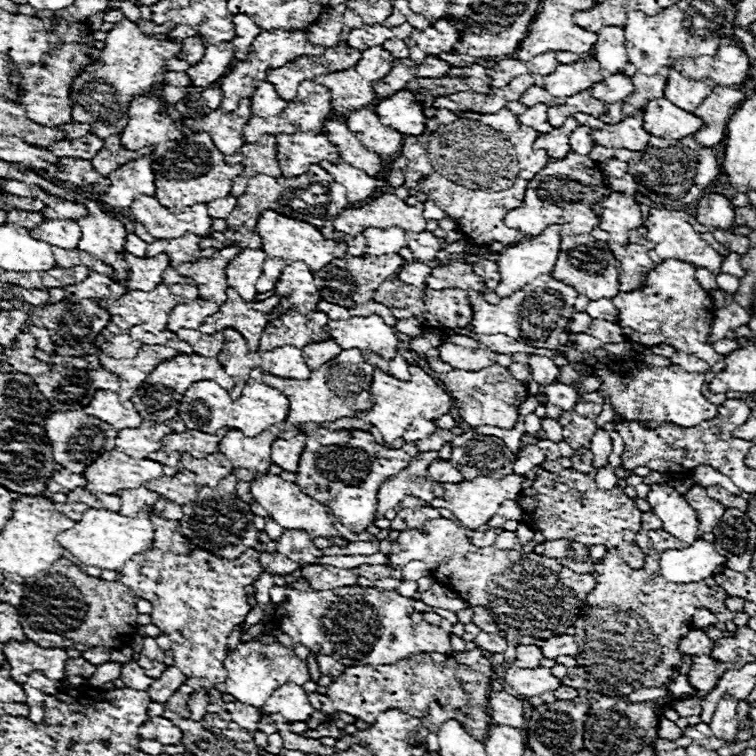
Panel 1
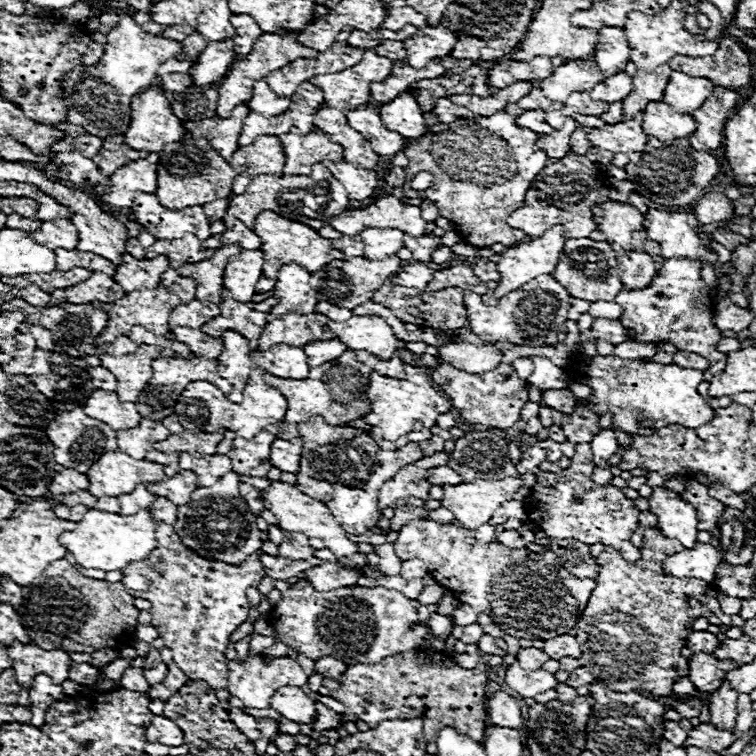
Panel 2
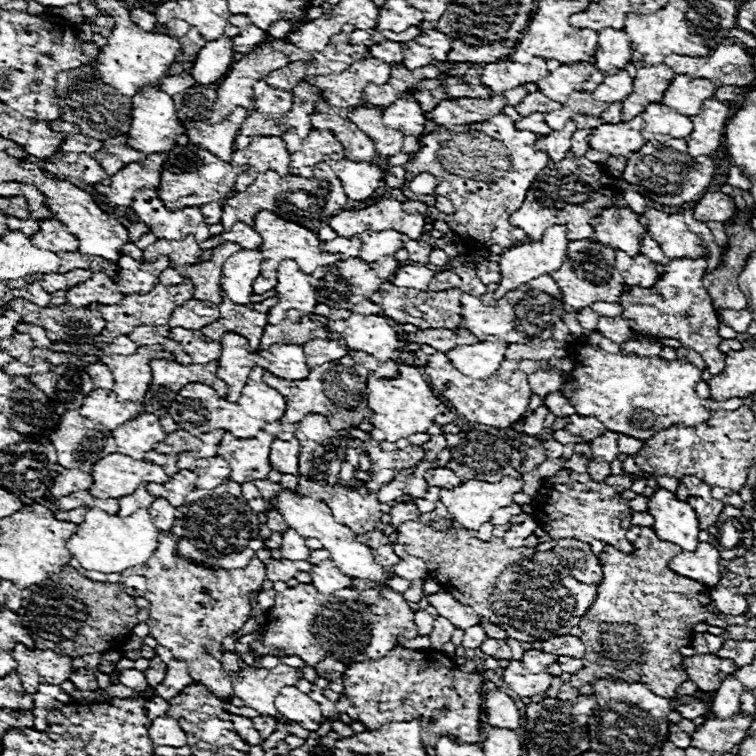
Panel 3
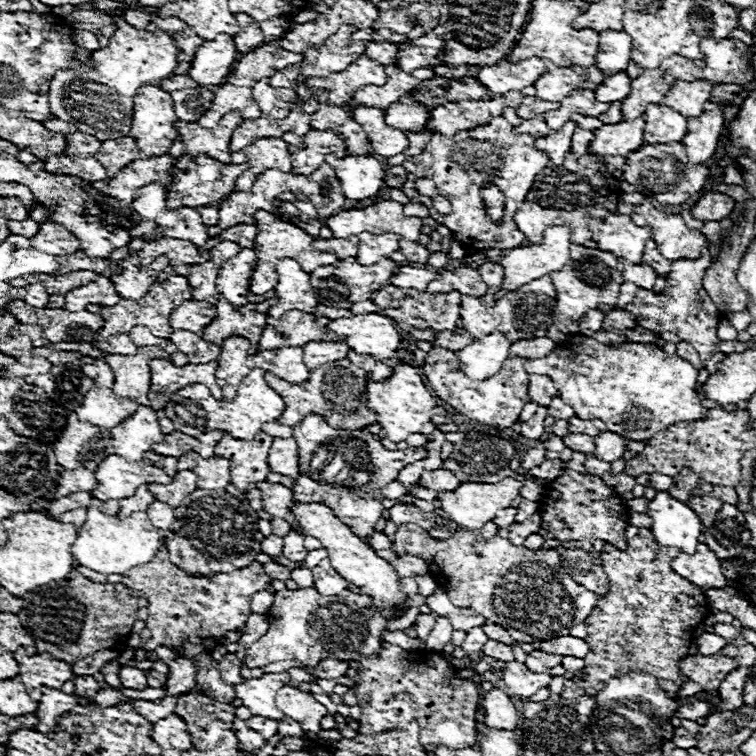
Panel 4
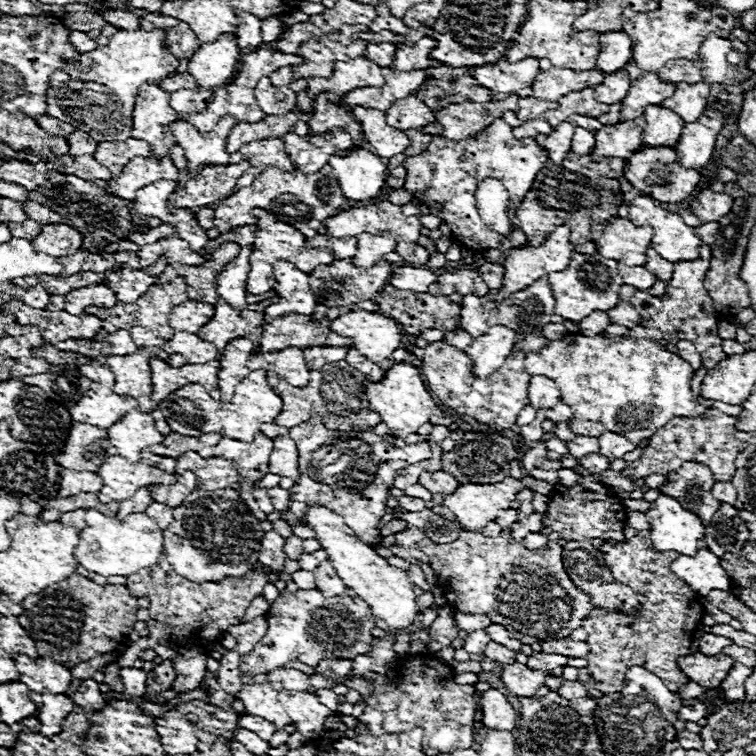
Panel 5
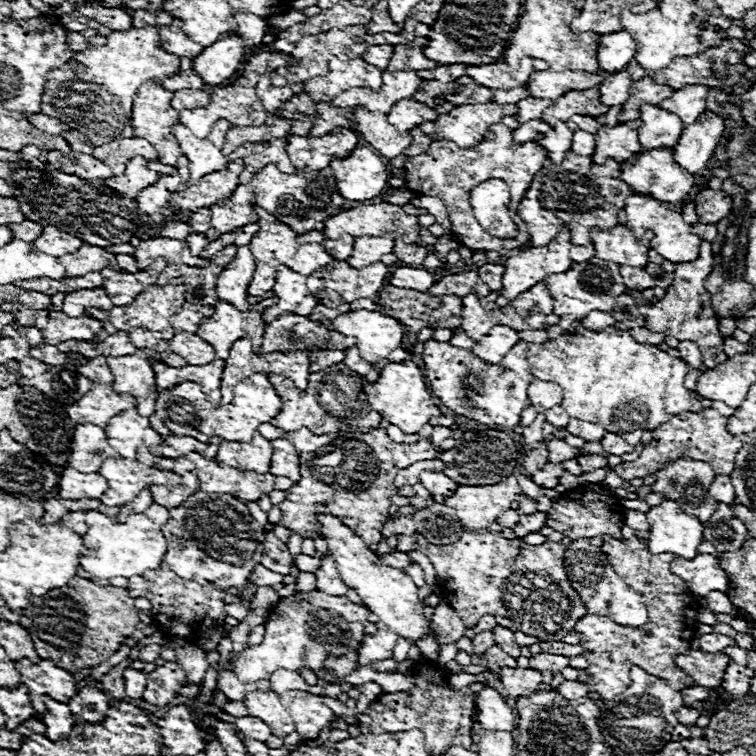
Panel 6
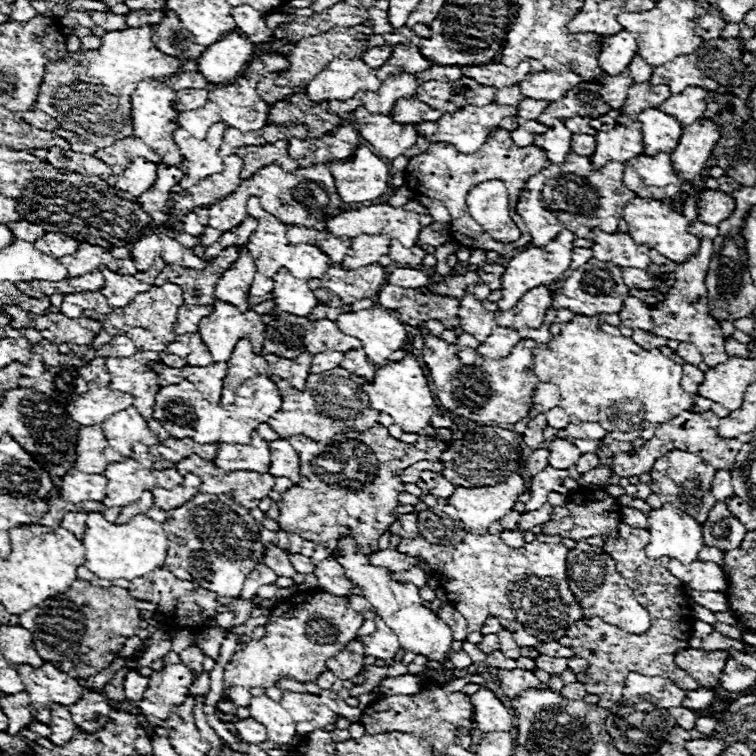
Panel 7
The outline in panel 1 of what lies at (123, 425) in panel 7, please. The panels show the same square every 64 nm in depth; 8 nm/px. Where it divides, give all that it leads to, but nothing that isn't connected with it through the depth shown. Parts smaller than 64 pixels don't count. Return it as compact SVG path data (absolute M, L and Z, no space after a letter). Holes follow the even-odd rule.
M144 420L138 428L126 428L116 436L116 448L132 458L148 458L150 452L160 450L160 440L172 430L166 424Z

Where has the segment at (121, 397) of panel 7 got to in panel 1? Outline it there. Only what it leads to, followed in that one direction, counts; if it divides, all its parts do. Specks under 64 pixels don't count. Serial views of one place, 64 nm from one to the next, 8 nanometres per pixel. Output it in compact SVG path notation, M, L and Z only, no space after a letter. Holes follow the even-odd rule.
M98 390L90 404L84 408L86 414L100 418L102 422L108 422L114 430L122 430L122 428L138 428L142 424L140 414L136 412L134 404L130 400L120 402L116 392L108 392L108 390Z

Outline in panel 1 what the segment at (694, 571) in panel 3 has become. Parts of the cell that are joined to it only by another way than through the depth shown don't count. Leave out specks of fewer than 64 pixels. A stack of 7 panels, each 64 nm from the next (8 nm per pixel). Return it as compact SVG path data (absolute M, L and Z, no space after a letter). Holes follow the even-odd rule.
M696 540L684 550L668 550L660 558L662 576L670 582L698 582L714 576L714 568L724 564L726 556L718 554L712 542Z

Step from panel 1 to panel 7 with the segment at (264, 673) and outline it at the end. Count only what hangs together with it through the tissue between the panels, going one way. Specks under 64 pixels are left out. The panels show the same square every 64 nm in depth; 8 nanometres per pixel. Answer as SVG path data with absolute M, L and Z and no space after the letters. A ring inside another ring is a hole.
M260 696L260 698L252 698L250 700L250 716L266 726L268 732L268 740L276 742L278 746L290 744L292 738L296 736L296 726L292 716L274 700Z

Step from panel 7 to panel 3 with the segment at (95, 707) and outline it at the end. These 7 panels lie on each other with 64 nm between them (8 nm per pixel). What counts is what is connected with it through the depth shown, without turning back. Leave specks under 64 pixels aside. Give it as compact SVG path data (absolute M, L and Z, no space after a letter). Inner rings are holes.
M74 670L74 674L70 676L70 680L74 682L76 690L98 690L98 682L96 682L96 678L94 678L92 672Z

